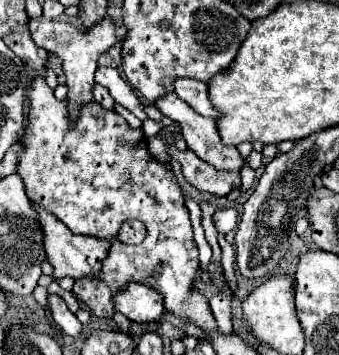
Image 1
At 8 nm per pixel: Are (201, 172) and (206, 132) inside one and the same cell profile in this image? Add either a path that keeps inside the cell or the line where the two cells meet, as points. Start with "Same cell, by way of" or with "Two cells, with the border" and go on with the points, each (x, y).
Two cells, with the border (189, 150), (192, 150), (200, 159), (202, 159), (202, 161), (209, 163), (214, 169), (217, 169), (218, 171), (238, 173)

